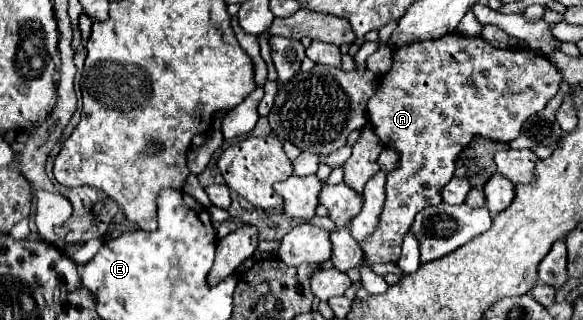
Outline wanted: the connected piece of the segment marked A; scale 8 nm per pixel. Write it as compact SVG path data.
M458 33L444 35L434 41L420 41L392 53L392 67L380 77L378 89L368 101L368 119L384 143L400 153L400 167L386 175L386 203L380 215L378 229L360 243L368 263L396 263L400 245L408 233L414 215L428 207L442 203L440 189L452 179L458 153L474 139L486 137L492 141L512 141L528 117L542 111L546 103L558 93L562 75L558 67L542 53L532 49L498 49L480 37L464 37Z

